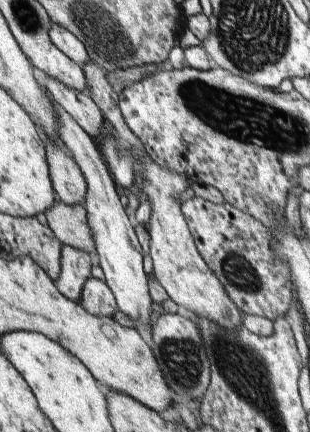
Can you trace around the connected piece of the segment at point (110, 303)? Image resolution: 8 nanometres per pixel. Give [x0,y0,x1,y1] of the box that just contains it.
[81,277,121,320]

